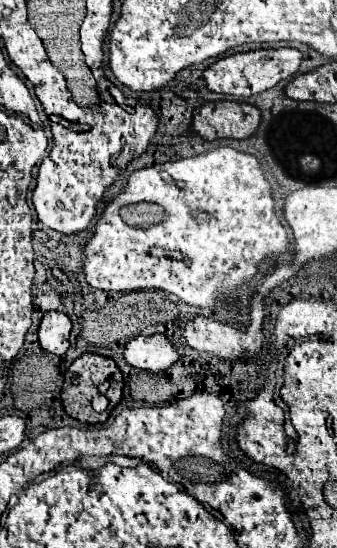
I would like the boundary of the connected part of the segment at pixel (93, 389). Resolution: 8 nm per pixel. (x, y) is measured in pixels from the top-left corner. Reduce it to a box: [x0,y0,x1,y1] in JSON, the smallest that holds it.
[62,353,124,425]

